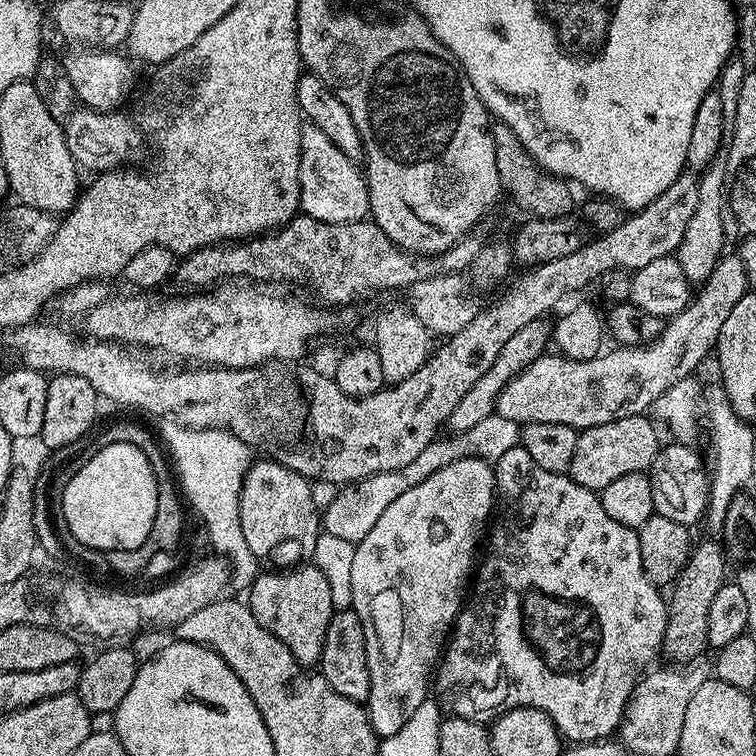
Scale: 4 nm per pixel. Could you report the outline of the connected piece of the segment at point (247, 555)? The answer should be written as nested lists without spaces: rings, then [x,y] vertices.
[[[168,422],[164,428],[162,440],[166,445],[166,452],[170,457],[181,493],[186,497],[191,511],[193,508],[200,515],[201,522],[204,523],[204,532],[208,535],[209,542],[212,543],[211,551],[223,556],[230,565],[231,587],[241,588],[241,590],[251,588],[258,575],[258,561],[250,550],[250,546],[246,546],[246,537],[242,534],[240,491],[244,476],[254,462],[253,449],[249,448],[246,442],[239,440],[233,432],[227,432],[225,428],[186,428],[179,422]]]

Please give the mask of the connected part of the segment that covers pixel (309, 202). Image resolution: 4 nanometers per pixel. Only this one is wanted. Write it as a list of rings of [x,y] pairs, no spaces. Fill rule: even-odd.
[[[309,123],[300,130],[300,207],[303,215],[322,222],[358,222],[369,215],[368,181],[363,171]]]

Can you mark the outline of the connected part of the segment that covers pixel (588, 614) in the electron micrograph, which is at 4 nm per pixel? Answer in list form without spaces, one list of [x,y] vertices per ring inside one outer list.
[[[523,446],[510,449],[494,464],[496,474],[496,498],[498,507],[494,512],[494,523],[486,536],[488,553],[483,553],[475,573],[476,593],[467,597],[466,603],[456,616],[456,622],[448,638],[448,643],[434,672],[434,696],[445,713],[461,716],[477,722],[491,722],[510,708],[540,708],[556,723],[561,737],[568,742],[604,742],[620,727],[625,706],[638,681],[635,672],[647,669],[655,658],[657,649],[663,645],[668,621],[668,605],[665,597],[660,597],[661,589],[646,578],[642,570],[642,550],[637,529],[614,522],[606,510],[602,510],[599,495],[586,486],[578,486],[571,476],[550,470],[542,470]]]

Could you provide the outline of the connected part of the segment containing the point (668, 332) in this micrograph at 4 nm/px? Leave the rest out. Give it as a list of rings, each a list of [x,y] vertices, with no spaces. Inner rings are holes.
[[[724,254],[713,272],[699,285],[698,291],[689,300],[688,305],[679,314],[671,317],[655,338],[647,342],[616,346],[613,352],[605,351],[589,360],[567,359],[560,354],[539,356],[513,377],[498,394],[495,413],[503,418],[512,419],[521,426],[534,422],[558,422],[562,426],[571,426],[577,430],[602,426],[602,422],[614,422],[618,418],[630,418],[647,413],[664,391],[670,390],[682,378],[693,375],[697,371],[695,368],[707,356],[709,359],[730,310],[734,310],[735,303],[749,295],[749,292],[748,274],[743,261],[739,255]]]

